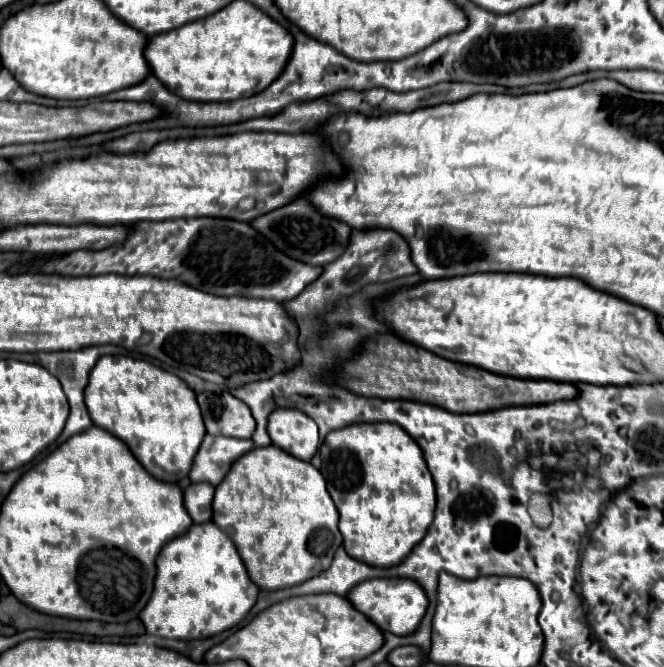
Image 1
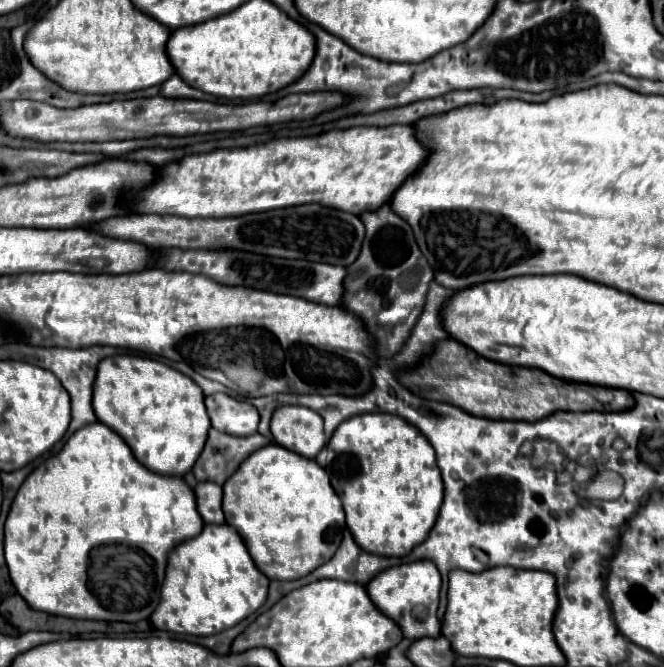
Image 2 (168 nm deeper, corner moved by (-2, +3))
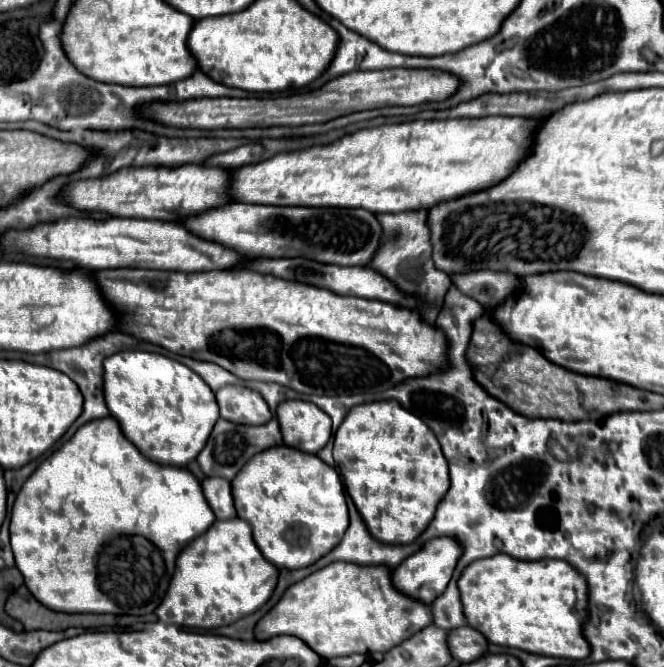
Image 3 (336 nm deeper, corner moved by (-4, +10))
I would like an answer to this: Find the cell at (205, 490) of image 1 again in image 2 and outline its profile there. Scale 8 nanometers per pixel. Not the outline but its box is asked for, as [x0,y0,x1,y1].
[195,483,225,525]

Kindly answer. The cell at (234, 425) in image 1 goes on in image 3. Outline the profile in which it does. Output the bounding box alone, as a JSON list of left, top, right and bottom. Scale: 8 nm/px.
[215,386,271,424]

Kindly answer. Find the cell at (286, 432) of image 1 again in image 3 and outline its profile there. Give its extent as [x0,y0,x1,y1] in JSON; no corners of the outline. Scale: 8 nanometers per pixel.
[277,400,331,454]

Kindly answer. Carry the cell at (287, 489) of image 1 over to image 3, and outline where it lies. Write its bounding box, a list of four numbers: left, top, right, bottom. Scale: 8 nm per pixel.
[231,446,347,568]

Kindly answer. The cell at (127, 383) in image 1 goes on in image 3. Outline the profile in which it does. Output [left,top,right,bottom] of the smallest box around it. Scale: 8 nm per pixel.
[103,350,219,466]

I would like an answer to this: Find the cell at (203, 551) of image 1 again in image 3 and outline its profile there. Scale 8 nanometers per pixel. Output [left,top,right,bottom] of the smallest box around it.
[155,518,279,628]

